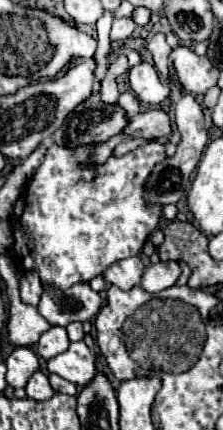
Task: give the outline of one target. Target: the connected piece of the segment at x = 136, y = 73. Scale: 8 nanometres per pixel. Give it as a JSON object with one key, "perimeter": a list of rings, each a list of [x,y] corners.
{"perimeter":[[[138,63],[134,67],[130,67],[128,71],[128,79],[130,79],[130,87],[136,93],[136,97],[144,103],[162,103],[166,97],[170,97],[170,89],[168,85],[160,83],[154,65],[150,63]]]}

